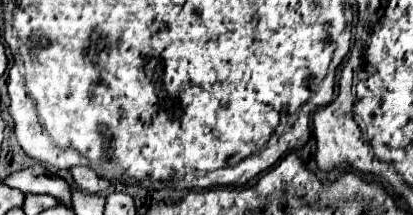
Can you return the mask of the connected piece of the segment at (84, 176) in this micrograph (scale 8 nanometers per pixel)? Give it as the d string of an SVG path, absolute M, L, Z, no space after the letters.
M75 166L75 168L71 168L71 174L73 174L73 180L75 180L77 188L83 190L83 192L93 194L93 192L101 192L101 188L109 188L109 180L99 178L87 166Z

